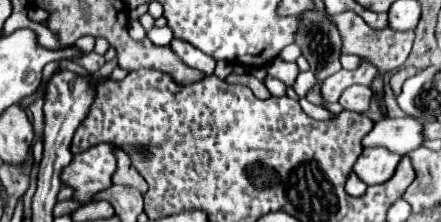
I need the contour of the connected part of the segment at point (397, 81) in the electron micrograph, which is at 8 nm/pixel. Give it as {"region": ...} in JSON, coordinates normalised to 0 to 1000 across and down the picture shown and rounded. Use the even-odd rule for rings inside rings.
{"region":[[[909,306],[905,324],[896,324],[896,333],[887,342],[887,360],[882,360],[882,378],[887,378],[891,414],[896,414],[896,423],[905,423],[905,405],[909,405],[909,387],[914,387],[914,369],[918,369],[927,342],[937,342],[941,324],[946,324],[941,306]]]}

